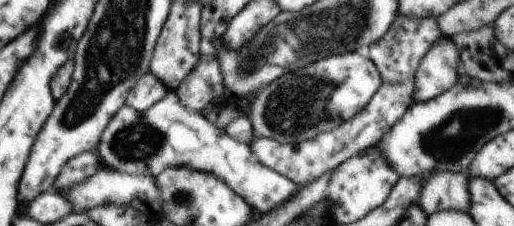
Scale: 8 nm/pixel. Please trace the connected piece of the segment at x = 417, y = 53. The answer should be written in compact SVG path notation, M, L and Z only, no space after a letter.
M396 16L395 21L384 33L384 36L370 45L370 58L379 70L382 82L377 93L369 100L369 103L357 115L347 121L335 124L335 129L317 134L313 139L299 142L298 144L282 144L269 138L253 138L249 144L253 155L267 167L274 169L277 173L288 177L299 187L306 186L319 179L327 172L333 172L345 160L355 157L368 147L375 146L383 134L386 134L405 115L407 109L414 103L415 74L423 56L428 52L430 45L443 35L435 18L415 19L415 17Z

